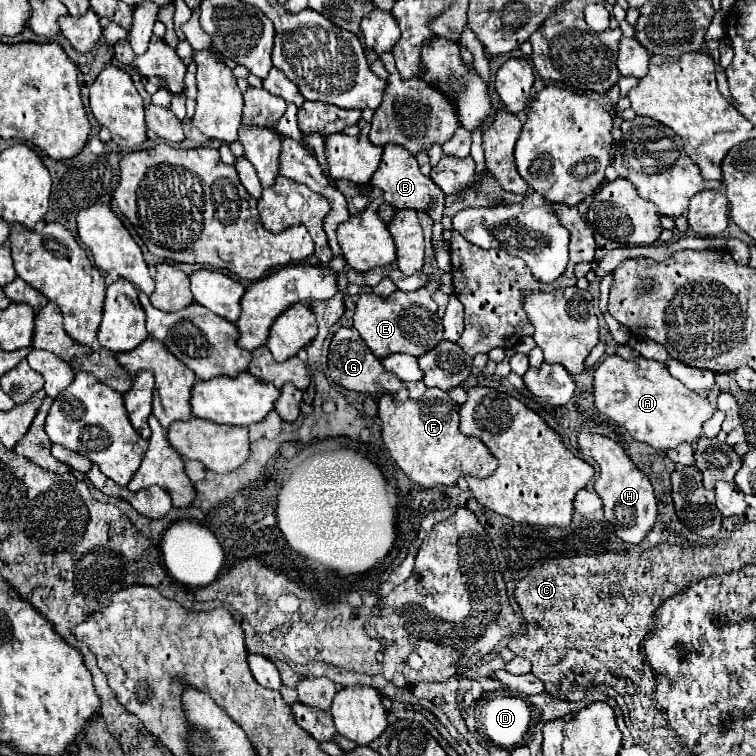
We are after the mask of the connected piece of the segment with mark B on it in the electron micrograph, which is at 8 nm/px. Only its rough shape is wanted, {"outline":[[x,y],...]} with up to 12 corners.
{"outline":[[386,144],[372,186],[394,208],[430,210],[432,246],[450,272],[446,195],[400,144]]}

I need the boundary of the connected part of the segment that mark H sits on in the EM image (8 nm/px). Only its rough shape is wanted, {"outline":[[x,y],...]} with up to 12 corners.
{"outline":[[580,432],[600,466],[606,520],[640,544],[658,514],[648,476],[608,436]]}

